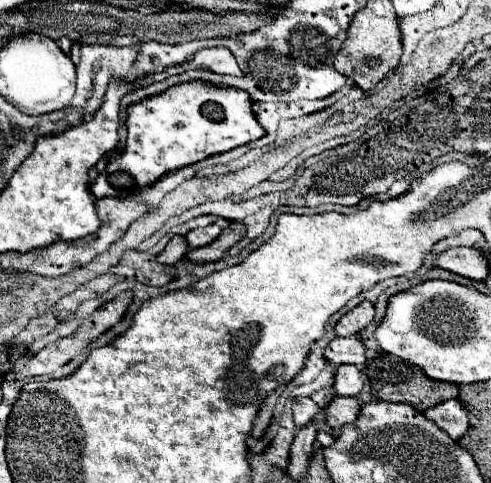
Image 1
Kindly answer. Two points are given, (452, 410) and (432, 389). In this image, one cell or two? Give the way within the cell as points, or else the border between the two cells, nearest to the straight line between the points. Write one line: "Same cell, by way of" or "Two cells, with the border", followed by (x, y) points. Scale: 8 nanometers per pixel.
Two cells, with the border (424, 413), (426, 410), (429, 410), (434, 406), (442, 405), (442, 402), (447, 402), (448, 400), (456, 399), (458, 397)

